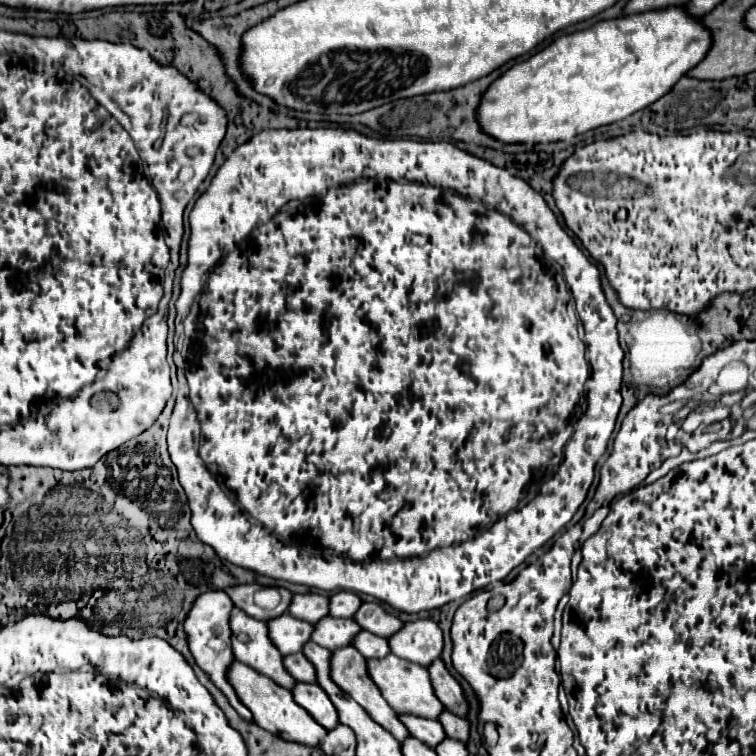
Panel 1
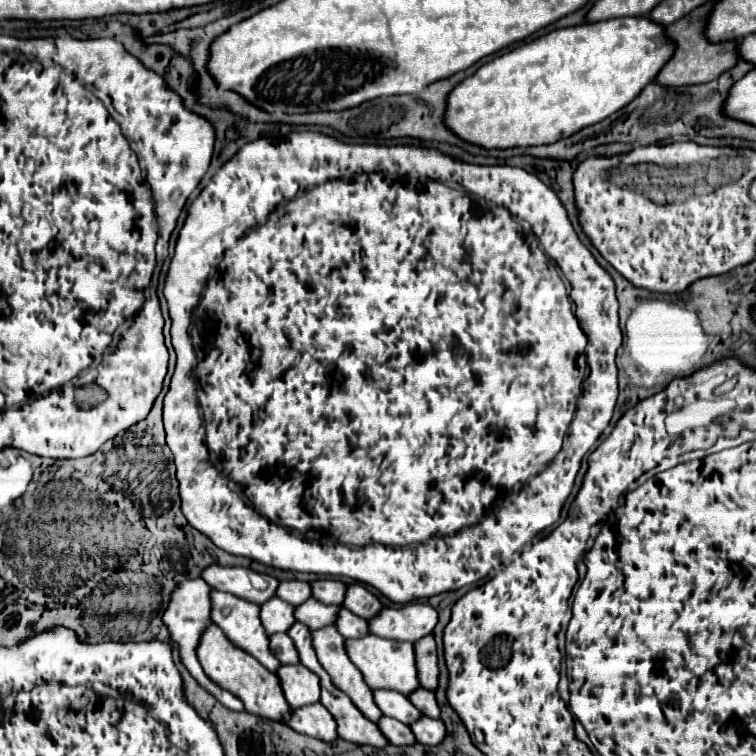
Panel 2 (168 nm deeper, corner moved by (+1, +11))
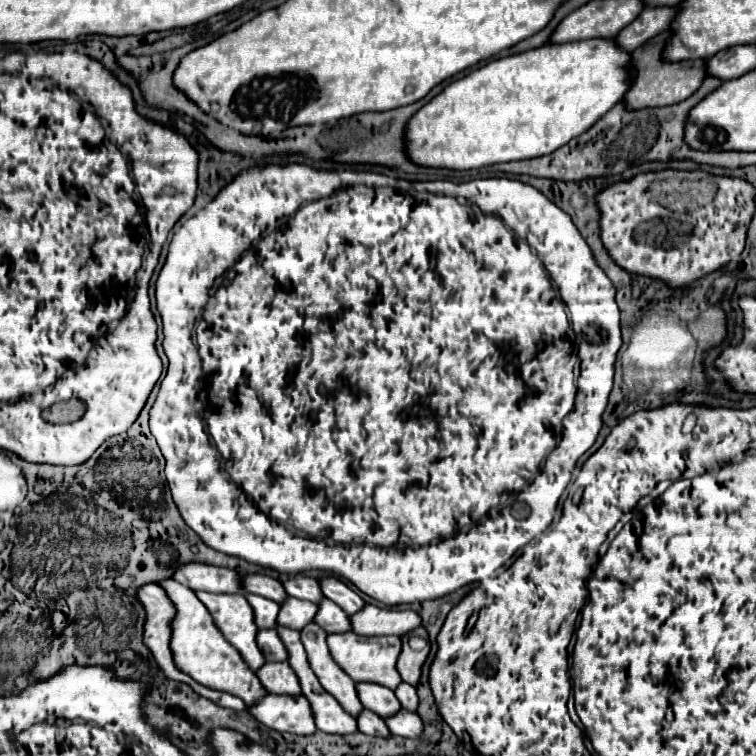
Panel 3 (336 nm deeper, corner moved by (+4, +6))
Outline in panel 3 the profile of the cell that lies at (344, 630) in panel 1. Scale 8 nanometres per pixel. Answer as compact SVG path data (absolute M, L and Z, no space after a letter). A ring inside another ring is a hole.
M286 598L286 602L280 604L278 626L302 630L308 622L314 620L316 610L318 610L318 606L314 602L306 602L306 600L298 600L298 598Z

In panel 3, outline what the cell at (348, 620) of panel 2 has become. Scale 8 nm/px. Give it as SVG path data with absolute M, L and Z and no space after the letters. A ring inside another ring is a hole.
M322 598L322 602L318 602L318 614L314 616L314 622L328 634L350 630L350 618L328 598Z

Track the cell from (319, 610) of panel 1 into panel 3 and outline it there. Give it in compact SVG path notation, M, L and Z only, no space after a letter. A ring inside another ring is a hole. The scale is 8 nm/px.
M242 574L242 580L246 580L246 594L260 594L268 600L274 600L274 602L282 602L286 596L282 584L272 578L272 576L266 576L266 574Z

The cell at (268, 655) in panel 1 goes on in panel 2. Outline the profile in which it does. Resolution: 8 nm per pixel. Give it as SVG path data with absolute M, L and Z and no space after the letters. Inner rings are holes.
M213 591L211 593L211 603L213 603L213 611L211 611L211 619L215 625L221 627L221 631L225 633L225 637L235 643L237 647L241 647L243 651L251 653L263 667L267 667L269 671L277 671L281 667L281 663L277 661L277 657L273 657L271 649L269 649L269 637L261 625L261 619L259 619L259 607L245 601L245 599L239 599L239 597L233 597L231 593L221 593L221 591Z

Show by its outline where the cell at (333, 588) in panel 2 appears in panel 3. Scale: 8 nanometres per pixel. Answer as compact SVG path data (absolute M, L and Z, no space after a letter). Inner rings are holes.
M296 574L296 576L288 576L282 580L282 586L286 590L288 596L300 598L300 600L310 600L310 602L320 602L322 592L320 592L320 584L316 578L304 576L304 574Z

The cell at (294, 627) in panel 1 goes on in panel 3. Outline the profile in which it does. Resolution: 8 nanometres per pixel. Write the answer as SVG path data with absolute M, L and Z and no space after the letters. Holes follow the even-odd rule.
M248 594L246 600L250 602L252 610L254 610L254 622L256 626L262 628L276 628L276 616L280 606L276 602L270 602L268 598L256 596L256 594Z

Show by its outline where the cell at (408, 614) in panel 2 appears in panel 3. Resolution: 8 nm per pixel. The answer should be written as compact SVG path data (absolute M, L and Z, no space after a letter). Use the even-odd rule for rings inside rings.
M366 604L350 616L350 624L360 636L402 636L420 626L420 616L412 610L388 610Z

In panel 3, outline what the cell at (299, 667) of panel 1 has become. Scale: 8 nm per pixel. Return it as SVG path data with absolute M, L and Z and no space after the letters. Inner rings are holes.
M258 630L256 644L262 650L264 658L270 662L284 662L288 658L288 652L286 652L282 640L278 638L276 630Z

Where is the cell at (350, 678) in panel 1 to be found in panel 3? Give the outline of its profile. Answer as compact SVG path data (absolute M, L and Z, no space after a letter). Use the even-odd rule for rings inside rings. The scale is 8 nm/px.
M310 622L310 626L302 628L302 644L306 648L308 662L314 674L318 676L322 688L330 692L348 714L358 716L358 712L362 710L362 704L356 696L356 684L332 660L328 644L326 644L326 632L318 624Z

